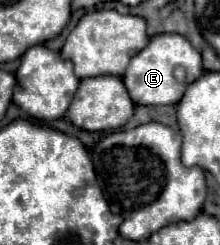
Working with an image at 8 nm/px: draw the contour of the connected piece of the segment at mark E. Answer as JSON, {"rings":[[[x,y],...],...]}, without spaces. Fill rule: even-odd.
{"rings":[[[158,34],[150,38],[148,46],[130,60],[128,70],[124,74],[124,84],[128,88],[128,94],[132,96],[132,102],[142,106],[178,104],[186,86],[176,78],[176,68],[184,68],[186,82],[200,78],[204,72],[200,52],[180,34]]]}

